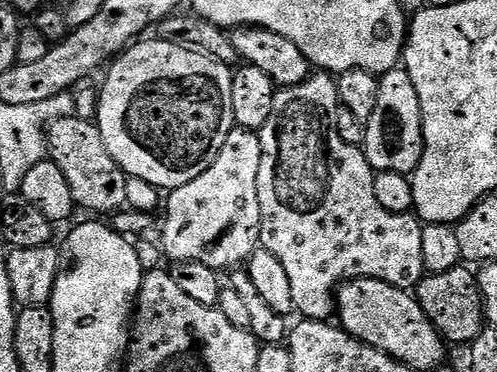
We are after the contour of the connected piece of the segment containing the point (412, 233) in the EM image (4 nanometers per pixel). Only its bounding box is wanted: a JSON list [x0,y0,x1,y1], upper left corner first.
[258,72,426,322]

